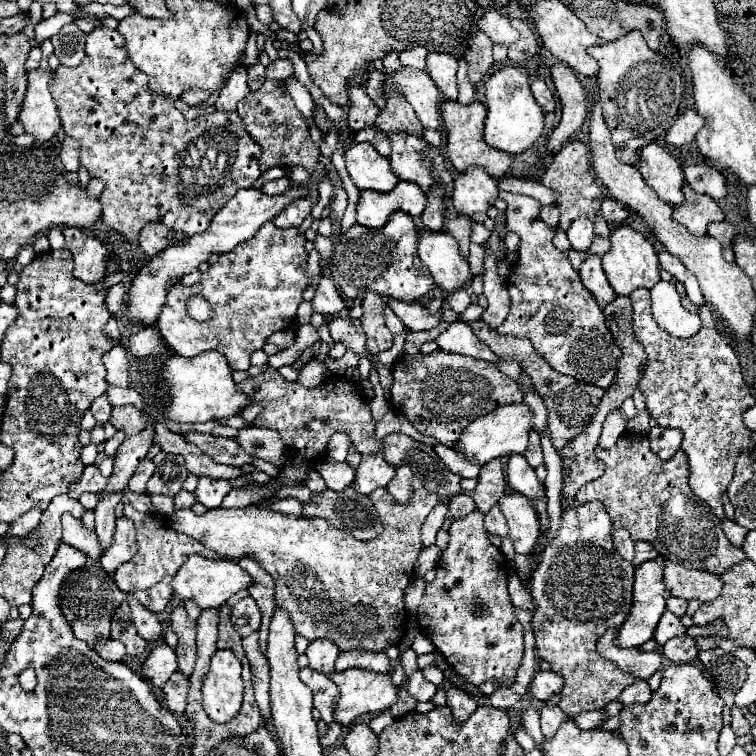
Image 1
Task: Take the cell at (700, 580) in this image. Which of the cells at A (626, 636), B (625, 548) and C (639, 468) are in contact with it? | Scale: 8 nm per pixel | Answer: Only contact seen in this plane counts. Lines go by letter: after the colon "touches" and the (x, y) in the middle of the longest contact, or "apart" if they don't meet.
A: touches (663, 579)
B: apart
C: touches (690, 567)

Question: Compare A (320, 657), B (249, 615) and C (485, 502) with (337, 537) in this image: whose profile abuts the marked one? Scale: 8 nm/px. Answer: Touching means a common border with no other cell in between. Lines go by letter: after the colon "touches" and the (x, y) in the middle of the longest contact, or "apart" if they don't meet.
A: touches (328, 639)
B: apart
C: apart

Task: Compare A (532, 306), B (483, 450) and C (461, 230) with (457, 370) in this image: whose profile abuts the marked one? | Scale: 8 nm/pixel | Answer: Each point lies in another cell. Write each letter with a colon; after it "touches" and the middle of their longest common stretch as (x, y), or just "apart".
A: apart
B: touches (484, 415)
C: apart

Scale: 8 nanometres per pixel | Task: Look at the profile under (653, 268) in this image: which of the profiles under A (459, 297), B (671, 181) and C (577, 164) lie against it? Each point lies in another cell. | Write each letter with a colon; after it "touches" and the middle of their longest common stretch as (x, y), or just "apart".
A: apart
B: apart
C: touches (608, 242)

